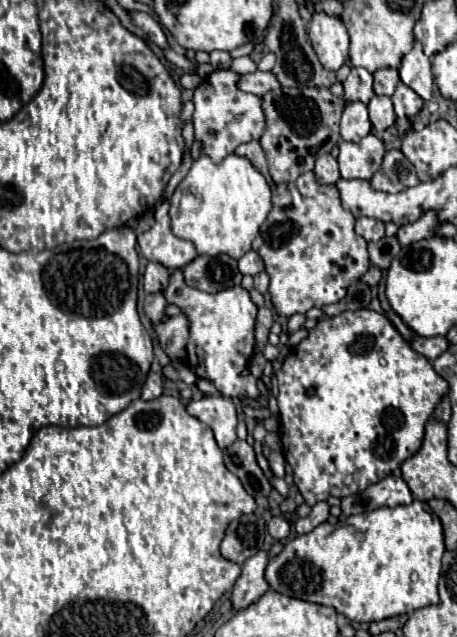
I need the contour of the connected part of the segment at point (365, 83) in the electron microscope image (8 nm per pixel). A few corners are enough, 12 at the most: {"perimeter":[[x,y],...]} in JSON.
{"perimeter":[[353,67],[345,79],[347,101],[369,103],[375,97],[373,75]]}

